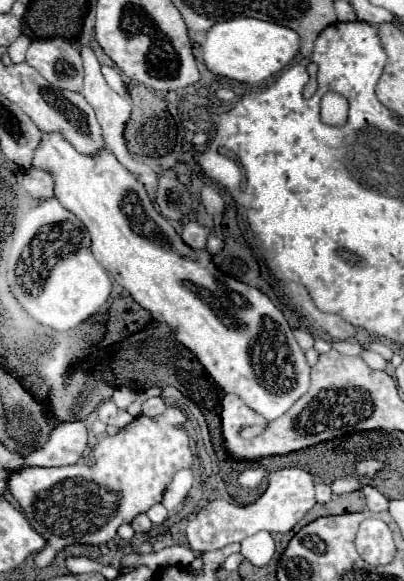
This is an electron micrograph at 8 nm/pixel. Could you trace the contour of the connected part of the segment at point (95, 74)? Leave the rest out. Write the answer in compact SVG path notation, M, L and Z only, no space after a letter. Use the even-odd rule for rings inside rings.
M79 47L79 53L81 53L81 59L83 59L83 69L85 69L85 77L83 77L83 89L81 89L81 95L89 101L89 105L95 109L95 115L97 115L97 121L101 125L101 131L103 131L103 139L105 139L105 145L117 155L117 159L129 167L133 173L141 173L141 167L131 159L127 147L125 147L125 139L123 139L123 129L125 129L125 123L131 115L131 101L127 97L121 97L119 93L115 93L103 79L101 75L101 67L99 67L99 61L95 57L95 53L89 49L89 47Z

